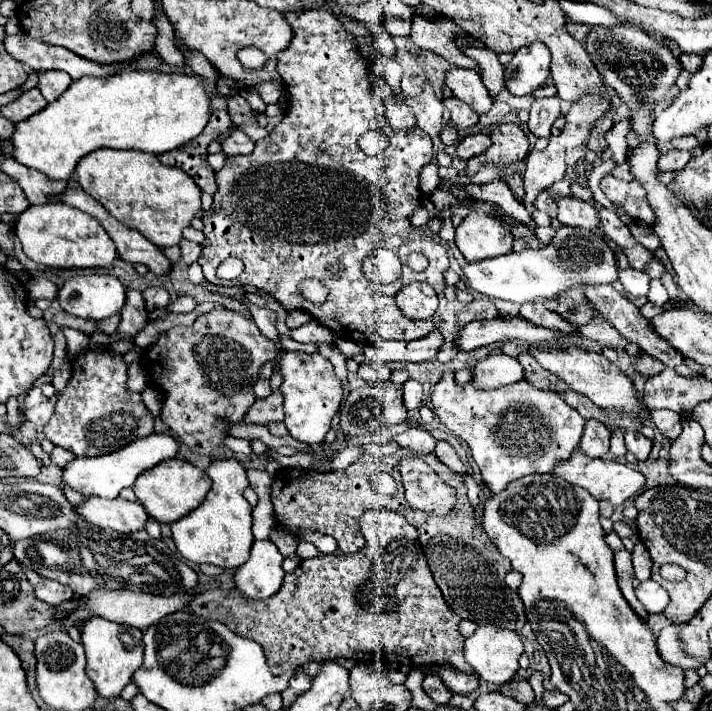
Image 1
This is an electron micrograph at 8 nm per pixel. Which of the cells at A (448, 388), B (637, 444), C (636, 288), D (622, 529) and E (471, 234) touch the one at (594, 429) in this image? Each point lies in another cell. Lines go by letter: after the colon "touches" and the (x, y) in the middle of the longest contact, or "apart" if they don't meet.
A: touches (582, 433)
B: apart
C: apart
D: apart
E: apart

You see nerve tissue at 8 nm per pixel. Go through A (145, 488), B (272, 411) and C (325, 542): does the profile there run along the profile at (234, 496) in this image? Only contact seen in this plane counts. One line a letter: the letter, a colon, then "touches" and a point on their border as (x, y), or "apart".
A: touches (201, 503)
B: apart
C: apart

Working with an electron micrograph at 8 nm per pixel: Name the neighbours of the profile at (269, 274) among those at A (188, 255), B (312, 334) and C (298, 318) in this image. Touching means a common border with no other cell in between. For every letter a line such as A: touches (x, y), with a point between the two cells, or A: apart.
A: touches (201, 252)
B: touches (325, 326)
C: touches (303, 310)

